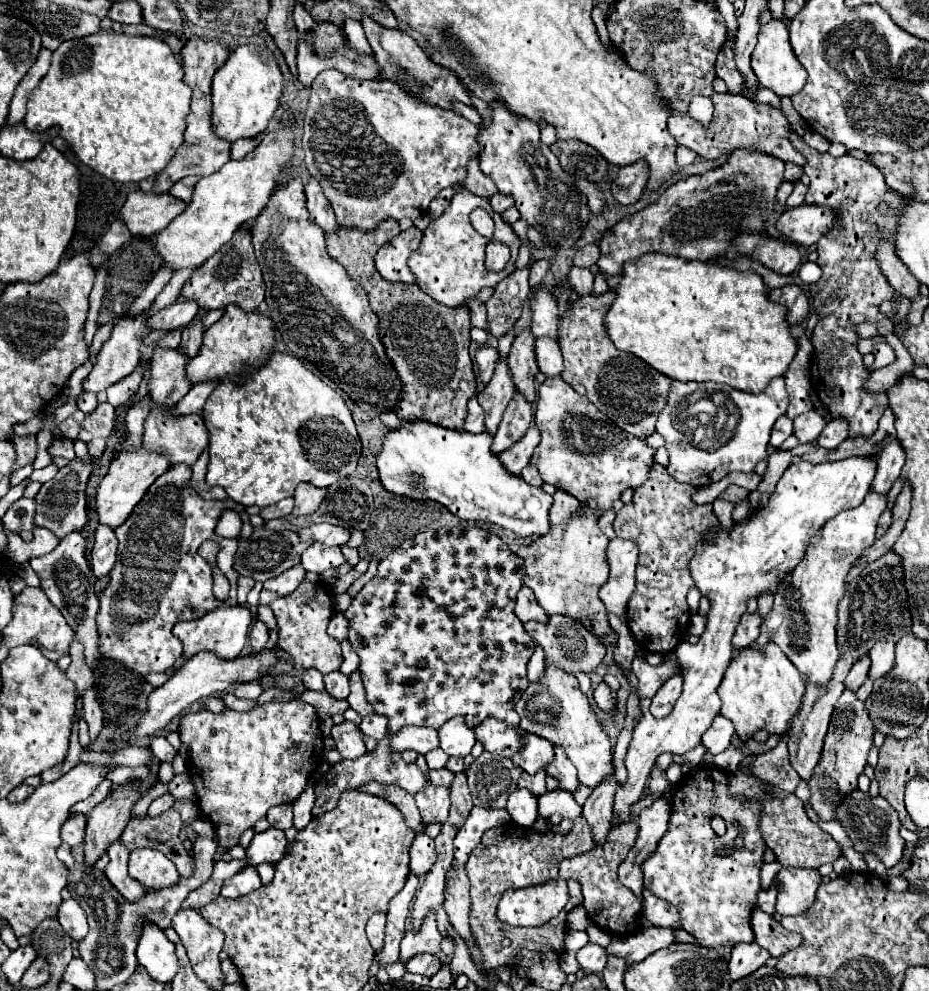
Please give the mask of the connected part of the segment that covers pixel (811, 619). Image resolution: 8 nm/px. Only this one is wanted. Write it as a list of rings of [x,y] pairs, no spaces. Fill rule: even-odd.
[[[869,493],[859,507],[843,511],[823,525],[823,529],[809,541],[803,561],[783,581],[783,585],[779,585],[773,609],[763,619],[761,633],[751,645],[753,649],[761,651],[769,641],[773,641],[807,677],[807,681],[817,687],[827,687],[839,659],[835,643],[835,609],[839,605],[839,597],[845,593],[845,577],[851,571],[853,561],[861,557],[863,549],[873,545],[877,519],[885,511],[885,503],[887,495],[879,497]]]

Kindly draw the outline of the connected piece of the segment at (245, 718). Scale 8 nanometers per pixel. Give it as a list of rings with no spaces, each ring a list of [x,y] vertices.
[[[269,701],[265,709],[251,709],[239,713],[225,709],[221,713],[189,713],[179,725],[181,741],[189,747],[189,775],[197,791],[197,805],[217,831],[217,843],[223,847],[235,847],[245,829],[251,829],[265,817],[267,809],[281,803],[293,803],[305,789],[309,777],[321,765],[323,759],[323,735],[319,729],[319,715],[313,705],[293,701]]]

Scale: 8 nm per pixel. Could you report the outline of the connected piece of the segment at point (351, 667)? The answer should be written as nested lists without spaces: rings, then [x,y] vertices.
[[[343,641],[341,649],[343,649],[343,663],[341,663],[339,671],[341,671],[343,675],[349,675],[349,673],[353,673],[353,671],[359,667],[359,661],[357,661],[359,657],[355,657],[355,653],[353,653],[353,649],[351,649],[351,643],[347,643],[347,641]]]

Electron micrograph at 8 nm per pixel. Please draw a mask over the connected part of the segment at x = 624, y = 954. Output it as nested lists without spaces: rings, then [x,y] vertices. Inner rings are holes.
[[[649,927],[635,935],[613,939],[605,951],[607,955],[621,957],[627,961],[627,965],[631,965],[631,963],[643,961],[647,955],[663,947],[669,947],[671,943],[675,943],[675,935],[671,927]]]

